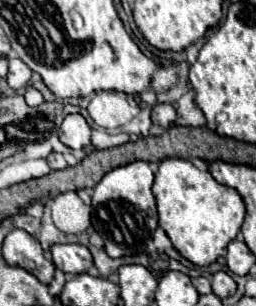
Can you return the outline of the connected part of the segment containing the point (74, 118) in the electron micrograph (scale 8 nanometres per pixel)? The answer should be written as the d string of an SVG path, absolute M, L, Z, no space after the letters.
M81 113L67 115L59 129L59 139L71 149L83 149L91 145L91 127Z

